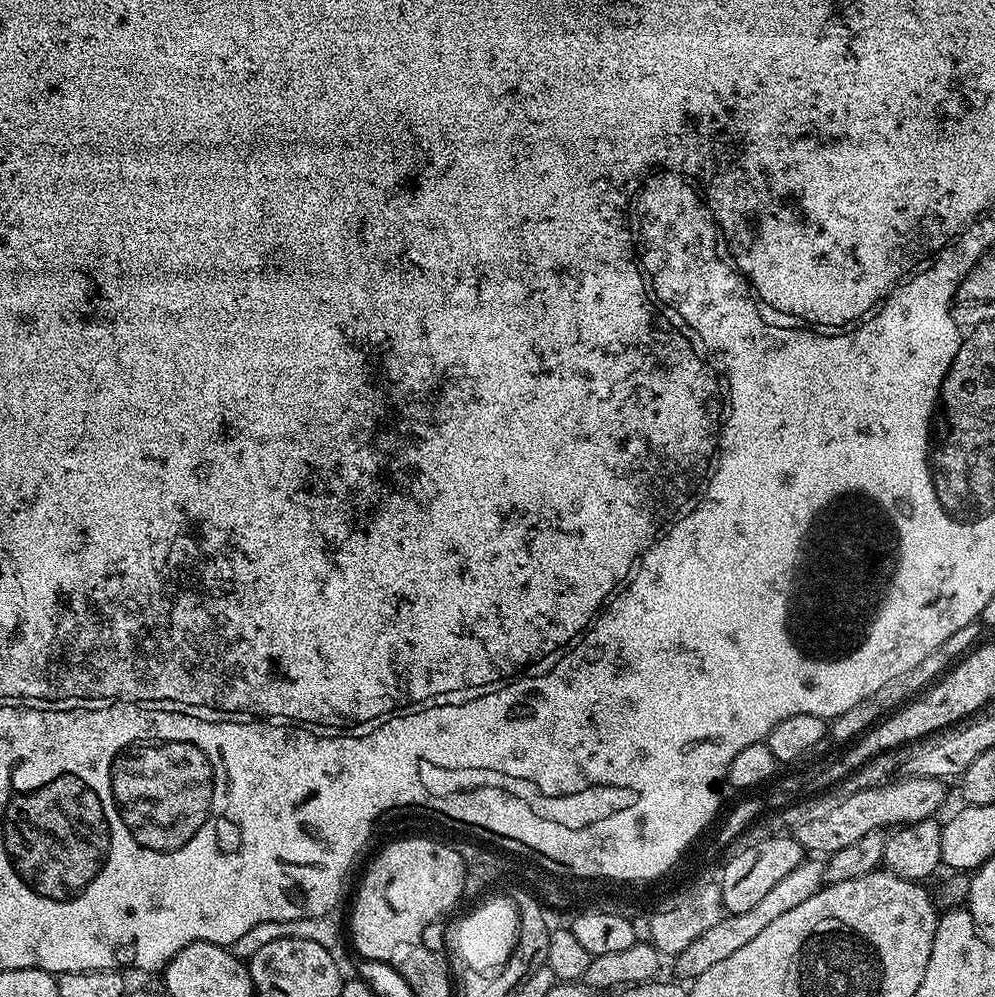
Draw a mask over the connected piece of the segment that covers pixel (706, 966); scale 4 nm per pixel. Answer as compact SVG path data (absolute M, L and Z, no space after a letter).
M805 859L803 864L790 870L786 878L781 878L752 909L746 910L743 914L725 914L710 930L699 935L694 942L690 942L684 950L675 955L674 963L676 963L677 974L688 976L687 978L700 976L706 970L710 970L710 966L723 962L741 946L746 946L746 942L751 942L761 930L766 930L766 926L770 926L770 922L777 920L780 915L806 902L806 898L810 898L824 884L824 866L823 859Z

